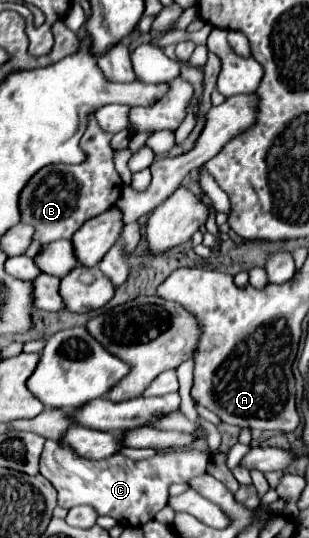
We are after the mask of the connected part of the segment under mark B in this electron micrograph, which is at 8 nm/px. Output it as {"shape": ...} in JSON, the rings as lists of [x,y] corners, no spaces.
{"shape":[[[90,116],[88,132],[84,132],[80,140],[80,148],[84,150],[86,160],[76,166],[46,166],[44,170],[34,174],[32,182],[28,182],[24,194],[20,194],[20,212],[22,222],[36,226],[36,242],[48,244],[60,238],[72,238],[86,220],[106,212],[110,206],[116,204],[122,192],[122,180],[112,162],[114,150],[110,148],[110,138],[112,134],[102,132],[94,116]]]}

